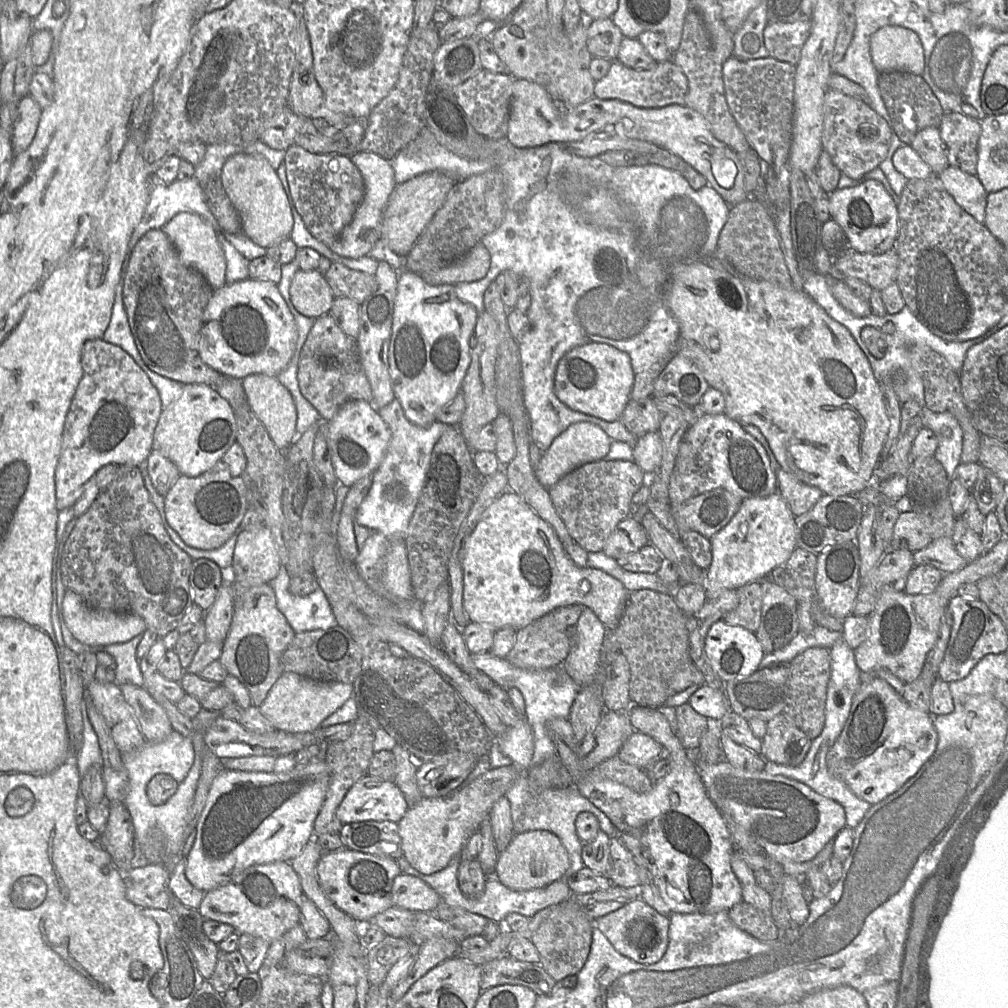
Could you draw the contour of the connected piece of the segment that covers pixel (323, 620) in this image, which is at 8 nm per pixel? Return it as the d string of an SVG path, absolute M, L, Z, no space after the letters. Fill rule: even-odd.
M284 565L271 581L278 610L285 616L296 633L328 629L338 625L331 605L319 587L306 596L297 596L289 591L291 576Z

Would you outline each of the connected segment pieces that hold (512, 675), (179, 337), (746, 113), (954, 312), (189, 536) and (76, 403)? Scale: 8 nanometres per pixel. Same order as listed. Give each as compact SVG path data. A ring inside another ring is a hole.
M583 608L576 625L577 632L570 636L570 649L563 666L555 666L554 669L535 671L521 669L513 666L506 658L495 656L490 650L471 654L471 659L480 672L505 689L517 688L521 692L525 702L526 720L534 732L531 767L555 757L555 745L547 734L546 722L552 718L568 719L579 689L594 683L598 678L598 661L605 627L589 608Z
M151 229L138 240L129 260L122 298L134 343L143 362L151 371L181 385L214 387L222 378L230 378L207 366L199 355L203 314L212 292L205 278L182 262L174 245L161 229Z
M732 55L723 63L722 80L728 107L757 155L770 166L788 165L795 66L771 56L741 60Z
M931 174L929 177L924 179L908 180L902 194L899 196L897 204L899 234L896 240L895 249L898 254L899 263L895 283L898 286L904 301L904 306L907 306L917 320L921 322L931 333L945 341L968 341L983 335L990 328L996 326L1003 315L1003 308L1007 303L1001 286L1004 246L990 233L984 224L979 223L955 202L954 198L945 189L942 181L935 174Z
M222 461L197 477L180 475L164 497L164 512L168 524L185 544L201 550L222 546L238 531L248 508L243 478L232 476L228 465Z
M95 339L85 342L82 348L82 378L65 418L62 445L55 469L55 495L58 511L72 507L82 487L95 473L107 464L139 467L153 450L153 436L160 414L161 400L158 391L135 361L119 346Z

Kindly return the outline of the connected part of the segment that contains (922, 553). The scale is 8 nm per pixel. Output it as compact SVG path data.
M952 537L933 539L924 549L913 552L915 566L929 565L943 574L963 569L969 563L955 550Z

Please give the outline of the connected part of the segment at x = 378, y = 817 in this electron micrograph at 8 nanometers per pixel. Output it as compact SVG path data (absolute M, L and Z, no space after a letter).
M366 774L346 793L336 815L342 824L364 821L398 824L407 809L408 802L394 782Z

